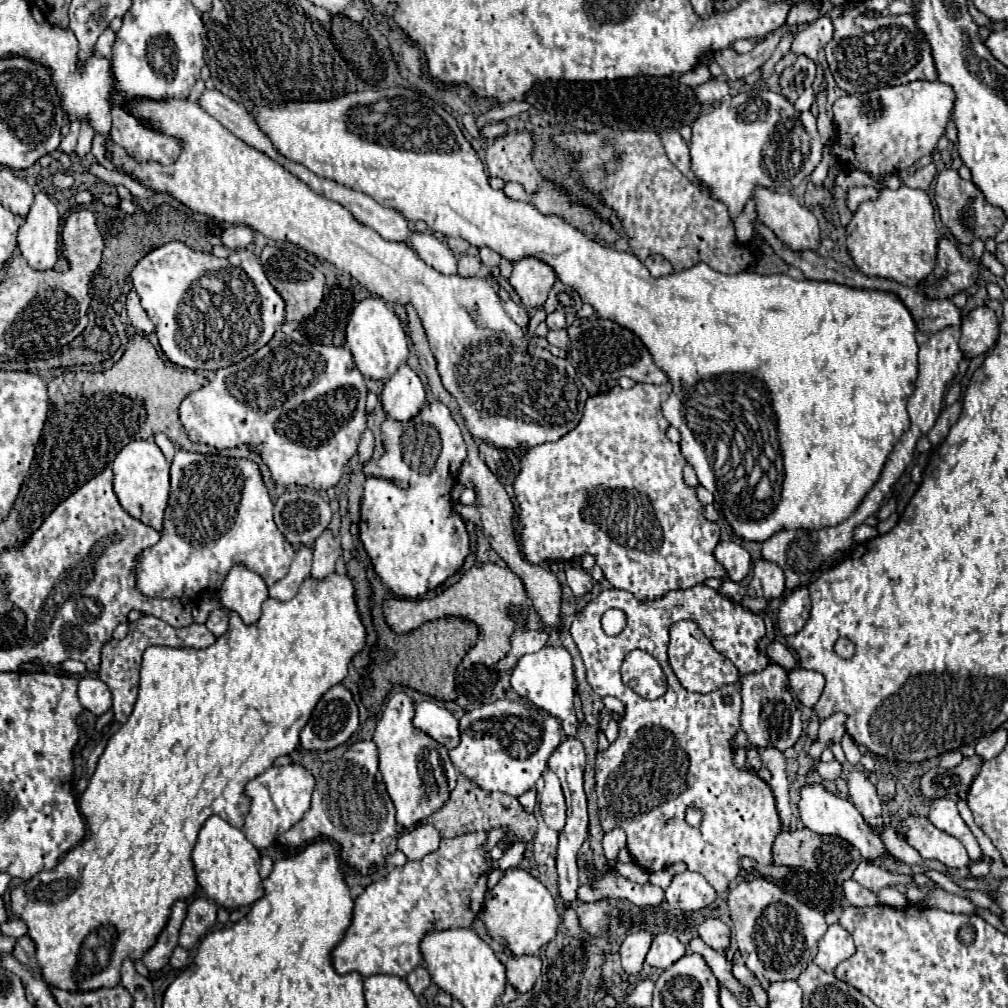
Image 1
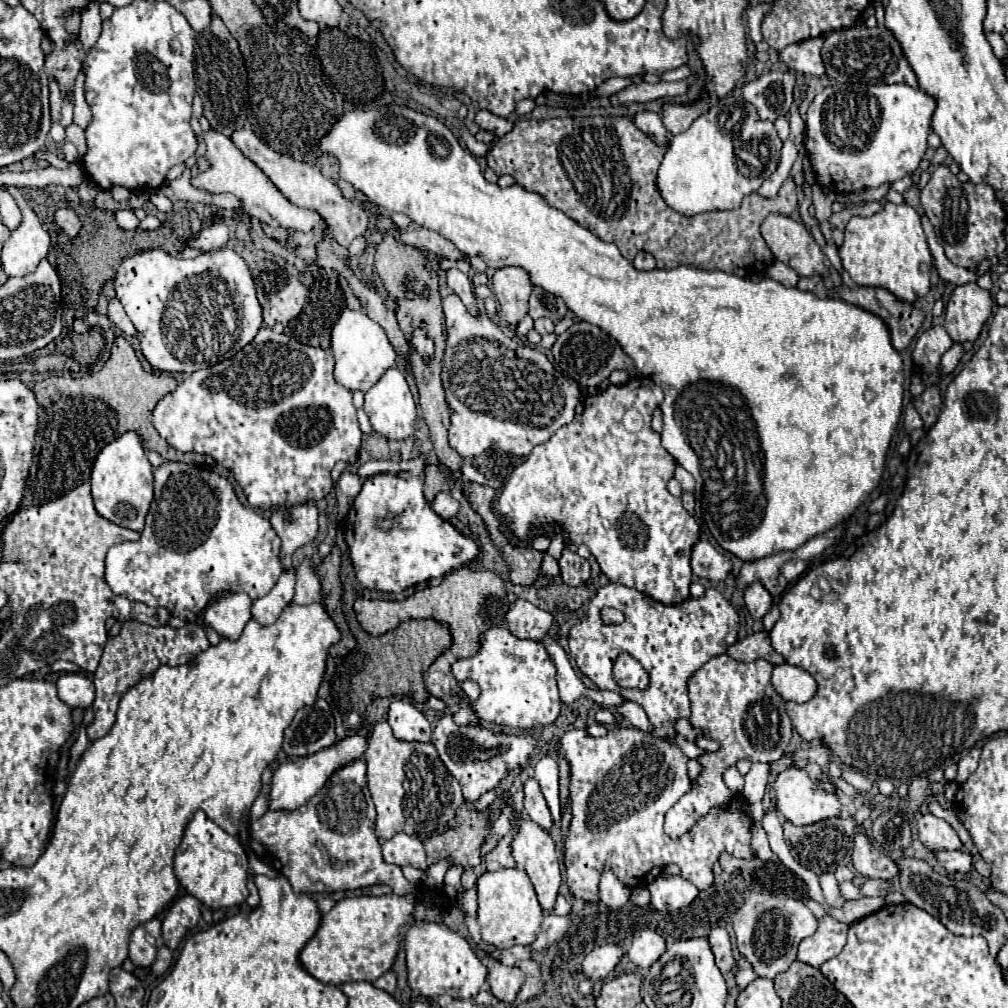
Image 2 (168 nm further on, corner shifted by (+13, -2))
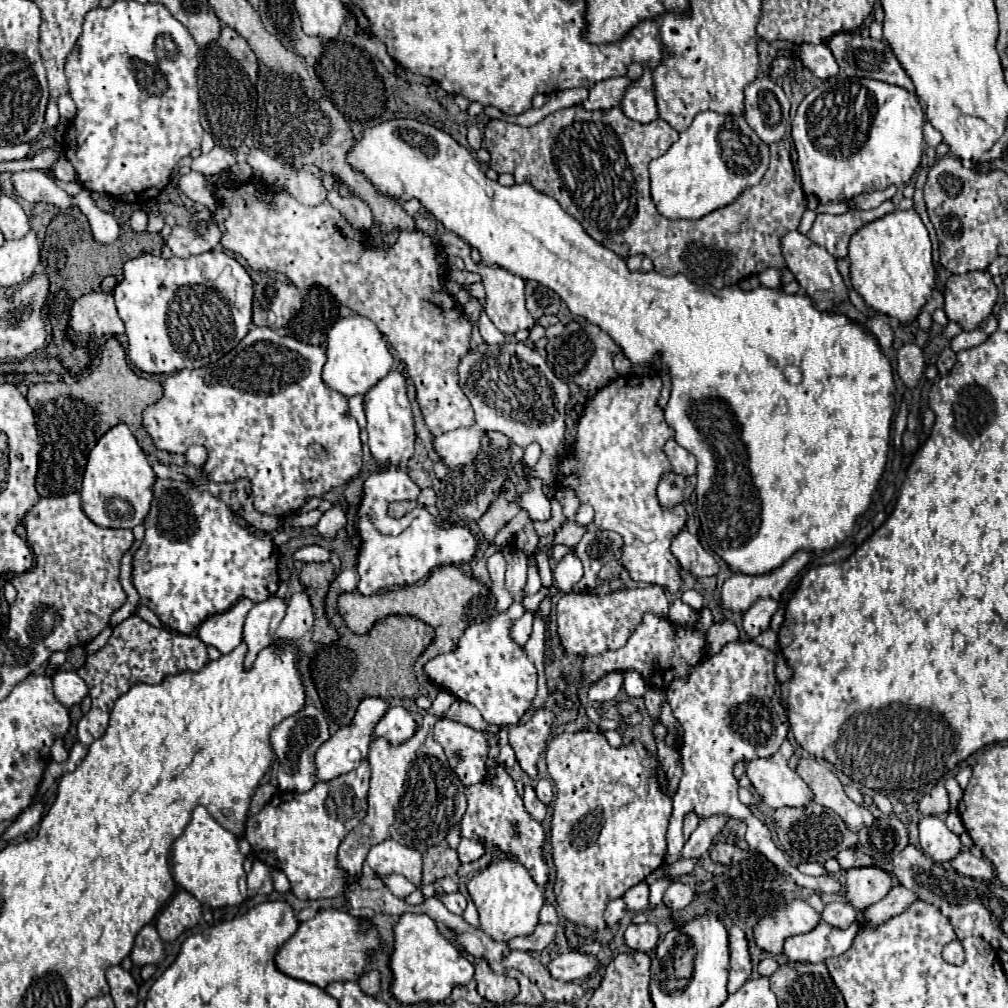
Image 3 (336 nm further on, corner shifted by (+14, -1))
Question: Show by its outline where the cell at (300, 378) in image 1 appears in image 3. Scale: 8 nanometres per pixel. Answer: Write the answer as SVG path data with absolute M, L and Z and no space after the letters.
M252 326L252 330L246 334L246 338L234 348L230 350L226 356L222 356L216 364L204 366L204 368L196 368L196 370L182 370L176 372L172 376L168 376L164 380L164 396L150 404L144 410L144 428L150 434L150 438L154 440L156 448L166 450L166 452L176 452L176 454L184 454L192 444L200 444L206 448L208 452L208 460L204 464L204 472L212 482L236 482L236 480L248 480L252 486L252 494L254 494L254 508L262 514L272 514L272 516L284 516L290 512L296 512L308 498L314 496L324 496L326 492L330 492L336 486L342 486L346 482L350 482L362 468L362 442L358 438L358 424L356 420L348 414L348 398L332 388L328 388L322 380L322 368L326 364L326 352L320 346L310 346L304 344L296 338L290 336L278 336L272 328L260 328L260 326Z

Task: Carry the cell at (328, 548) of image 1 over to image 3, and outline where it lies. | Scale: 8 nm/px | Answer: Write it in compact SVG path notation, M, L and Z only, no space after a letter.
M296 592L288 600L286 616L278 626L278 632L274 634L276 642L280 640L302 640L302 636L312 628L314 622L314 610L310 604L308 592Z

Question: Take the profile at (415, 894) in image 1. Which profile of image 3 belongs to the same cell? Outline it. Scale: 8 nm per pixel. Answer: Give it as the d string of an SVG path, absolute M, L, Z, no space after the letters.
M328 908L320 910L312 920L302 922L296 934L278 950L276 966L298 980L326 988L338 980L358 980L368 966L370 956L380 946L378 928L350 912Z

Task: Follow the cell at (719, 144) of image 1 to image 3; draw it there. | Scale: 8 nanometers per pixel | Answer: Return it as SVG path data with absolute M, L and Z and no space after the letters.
M706 110L696 114L692 126L680 132L678 142L674 142L666 154L650 162L652 200L658 212L670 220L682 220L682 218L698 220L718 208L736 202L736 198L742 194L744 188L756 186L764 178L768 166L770 166L770 148L748 126L744 114L736 116L736 114L718 114Z

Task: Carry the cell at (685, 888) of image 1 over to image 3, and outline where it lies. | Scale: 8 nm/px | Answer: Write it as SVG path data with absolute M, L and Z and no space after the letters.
M676 880L664 892L664 904L672 910L680 910L680 908L686 908L692 902L692 896L694 896L694 890L688 884Z

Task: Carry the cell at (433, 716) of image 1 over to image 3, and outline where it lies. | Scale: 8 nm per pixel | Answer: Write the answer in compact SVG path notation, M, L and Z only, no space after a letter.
M390 706L376 724L374 736L384 736L390 744L402 744L416 732L416 722L404 706Z

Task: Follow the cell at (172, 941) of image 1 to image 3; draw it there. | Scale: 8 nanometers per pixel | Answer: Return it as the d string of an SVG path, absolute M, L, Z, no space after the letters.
M146 924L138 934L130 958L136 966L160 964L164 960L164 942L152 924Z

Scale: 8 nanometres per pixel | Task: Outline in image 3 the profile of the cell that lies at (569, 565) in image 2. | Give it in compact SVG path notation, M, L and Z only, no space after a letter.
M590 528L582 536L578 546L574 548L574 552L578 554L578 558L584 566L582 580L576 582L572 588L576 594L588 594L596 588L596 576L598 576L602 564L606 564L618 556L620 544L622 544L622 538L616 532Z

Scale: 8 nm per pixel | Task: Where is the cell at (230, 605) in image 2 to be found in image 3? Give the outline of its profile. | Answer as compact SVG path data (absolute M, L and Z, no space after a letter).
M242 598L224 614L208 616L198 628L198 638L208 646L218 648L222 654L232 652L242 642L242 626L252 606L254 604L248 598Z

